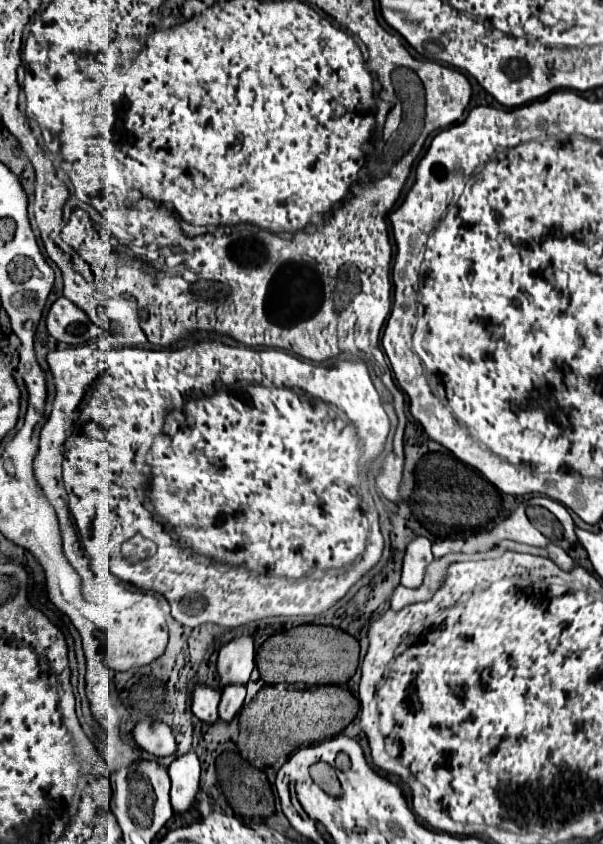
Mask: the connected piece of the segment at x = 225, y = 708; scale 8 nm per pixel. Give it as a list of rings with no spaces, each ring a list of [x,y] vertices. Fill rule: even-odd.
[[[228,685],[222,689],[222,701],[218,707],[220,719],[222,721],[230,721],[242,707],[246,697],[246,687],[244,685]]]

